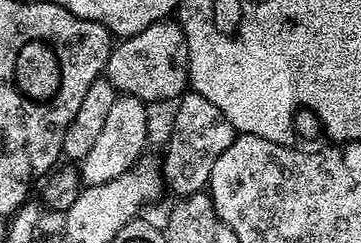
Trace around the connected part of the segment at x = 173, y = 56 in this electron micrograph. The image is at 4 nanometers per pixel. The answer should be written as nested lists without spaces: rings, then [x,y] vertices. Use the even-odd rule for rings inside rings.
[[[165,19],[113,44],[106,76],[117,94],[137,97],[145,103],[179,98],[189,88],[186,35],[179,23]]]

